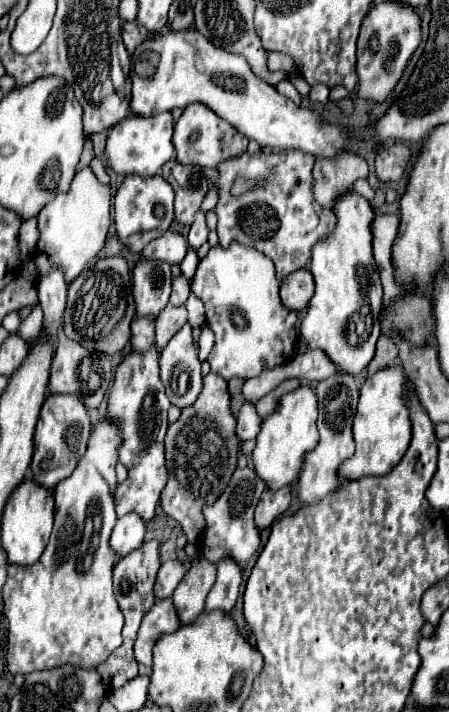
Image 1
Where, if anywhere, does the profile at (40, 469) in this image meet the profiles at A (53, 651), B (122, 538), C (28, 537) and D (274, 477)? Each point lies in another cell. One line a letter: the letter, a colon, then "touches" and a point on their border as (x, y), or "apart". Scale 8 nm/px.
A: touches (77, 463)
B: apart
C: touches (42, 486)
D: apart

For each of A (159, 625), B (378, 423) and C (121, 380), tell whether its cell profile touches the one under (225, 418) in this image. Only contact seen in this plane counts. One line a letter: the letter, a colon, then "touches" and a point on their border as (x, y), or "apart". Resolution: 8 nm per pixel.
A: apart
B: apart
C: touches (166, 463)

